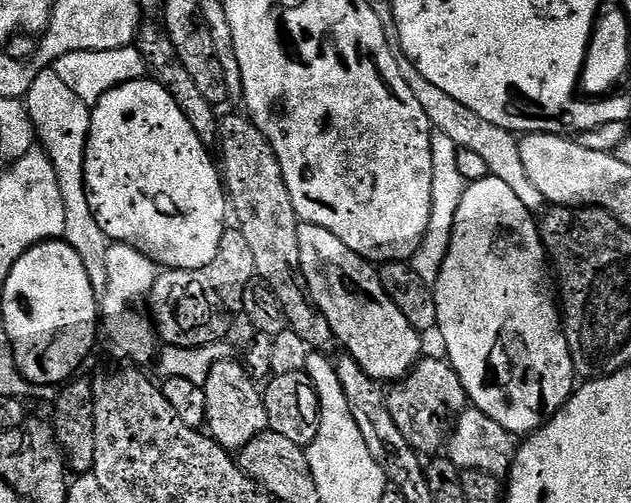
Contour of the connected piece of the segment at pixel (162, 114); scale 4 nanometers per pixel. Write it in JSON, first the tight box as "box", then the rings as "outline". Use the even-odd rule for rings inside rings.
{"box":[84,78,228,271],"outline":[[[143,78],[128,81],[126,84],[116,85],[108,90],[93,105],[90,113],[90,137],[86,143],[86,157],[84,158],[84,178],[86,179],[86,191],[90,193],[90,205],[94,211],[96,222],[100,230],[104,230],[107,241],[127,244],[133,248],[139,248],[146,253],[146,257],[154,261],[163,269],[176,269],[200,271],[209,269],[212,258],[216,258],[216,249],[220,246],[220,238],[228,227],[228,197],[224,187],[224,181],[220,175],[219,165],[209,156],[207,145],[196,134],[192,122],[182,113],[182,107],[174,101],[172,94],[162,84],[153,78]]]}

